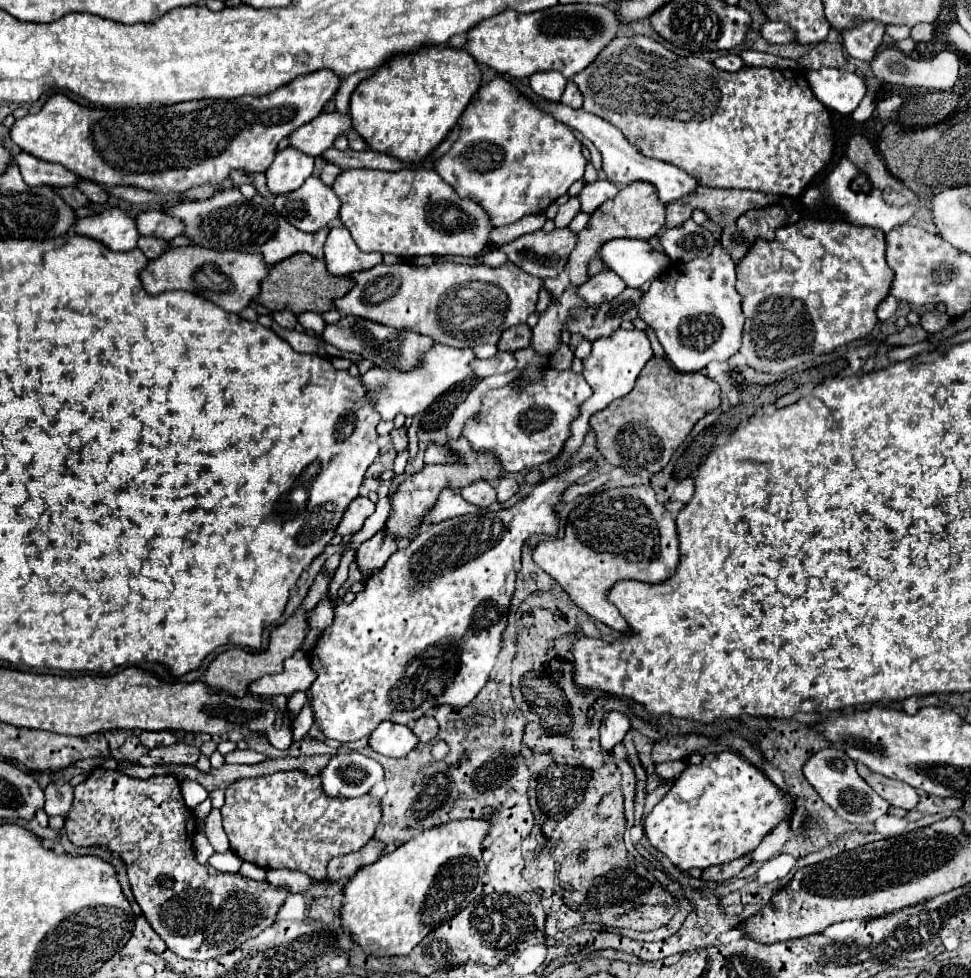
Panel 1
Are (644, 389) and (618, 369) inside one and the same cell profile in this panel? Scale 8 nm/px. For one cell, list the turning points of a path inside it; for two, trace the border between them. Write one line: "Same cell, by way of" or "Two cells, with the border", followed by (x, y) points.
Two cells, with the border (592, 431), (590, 425), (591, 418), (597, 412), (605, 410), (615, 400), (627, 396), (635, 387), (639, 374), (643, 371), (645, 364), (654, 356)

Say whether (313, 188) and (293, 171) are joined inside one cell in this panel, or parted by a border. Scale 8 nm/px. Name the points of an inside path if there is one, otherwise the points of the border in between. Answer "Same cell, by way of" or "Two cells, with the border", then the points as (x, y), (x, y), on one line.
Two cells, with the border (274, 197), (297, 190), (297, 188), (300, 188), (305, 183), (307, 178), (312, 176)

